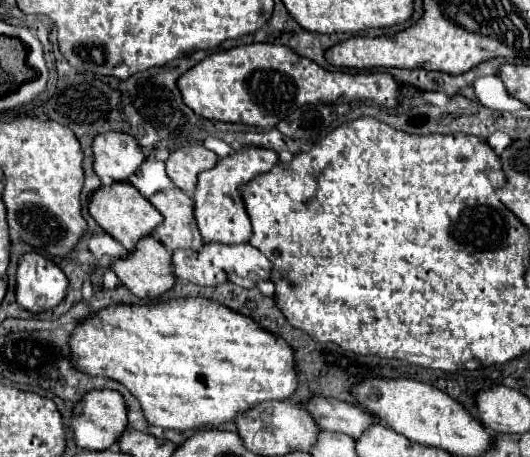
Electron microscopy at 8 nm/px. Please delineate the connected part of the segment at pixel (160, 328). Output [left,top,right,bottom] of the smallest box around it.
[70,298,300,432]

